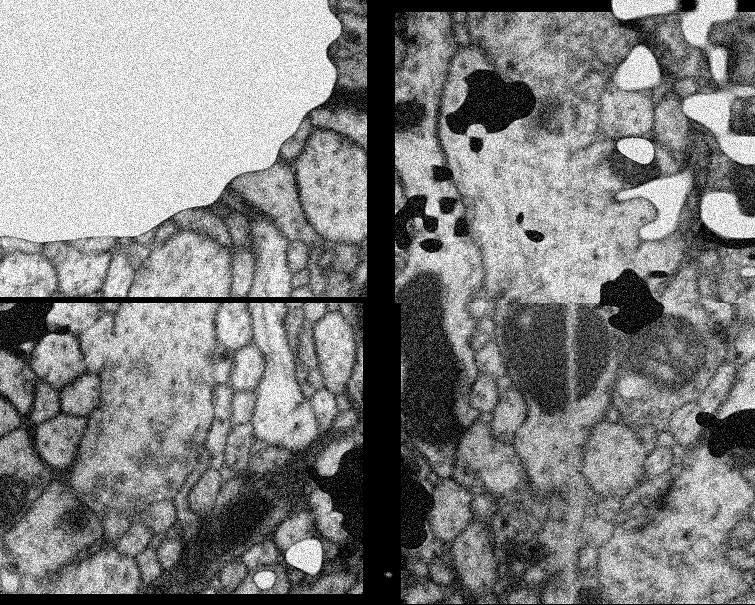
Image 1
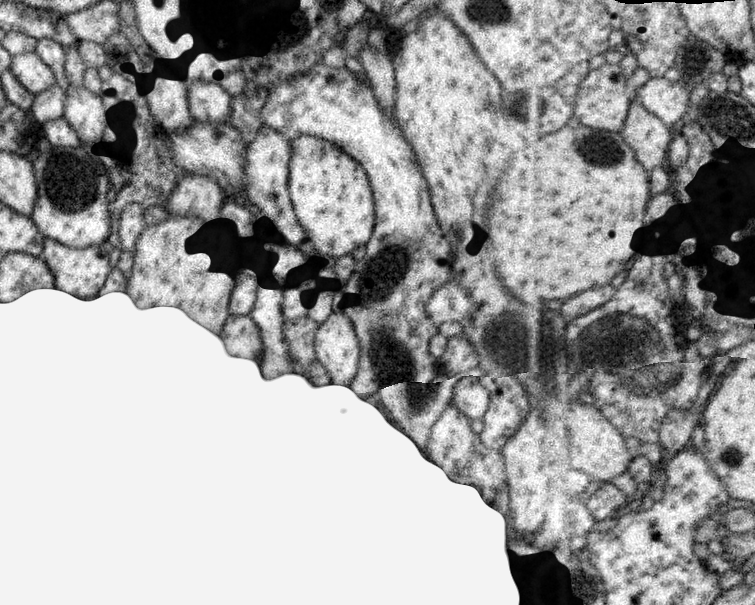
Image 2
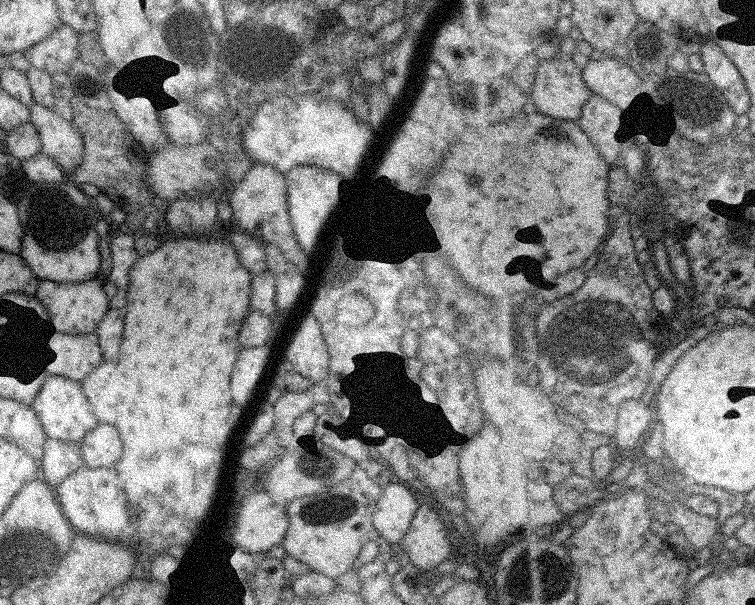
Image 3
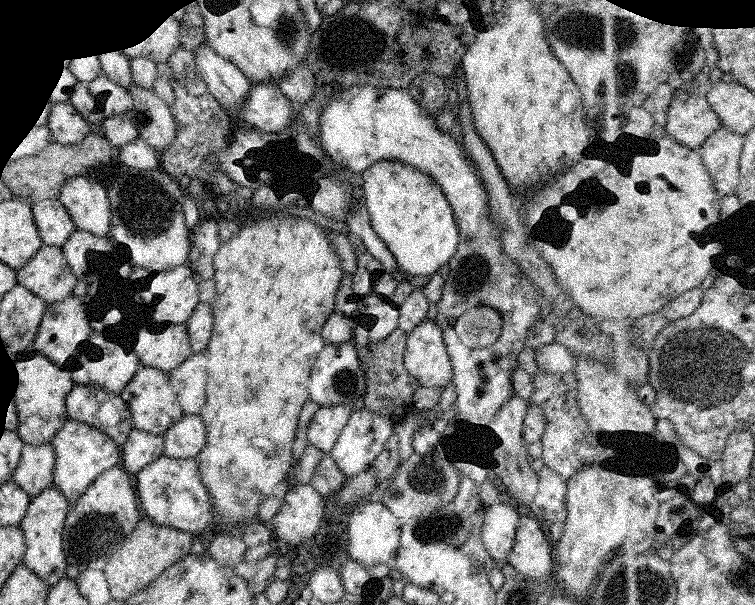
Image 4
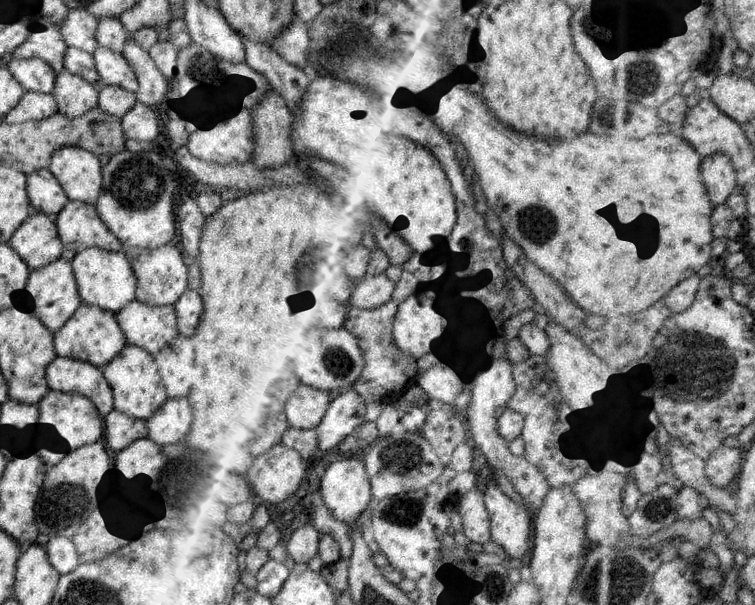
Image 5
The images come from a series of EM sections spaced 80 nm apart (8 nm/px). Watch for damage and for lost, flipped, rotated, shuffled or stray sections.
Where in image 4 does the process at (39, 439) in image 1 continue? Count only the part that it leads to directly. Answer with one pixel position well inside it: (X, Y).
(170, 493)

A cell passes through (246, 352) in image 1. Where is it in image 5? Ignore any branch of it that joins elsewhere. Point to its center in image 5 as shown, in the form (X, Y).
(308, 405)

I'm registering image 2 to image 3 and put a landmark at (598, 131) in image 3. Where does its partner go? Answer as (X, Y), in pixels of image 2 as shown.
(639, 148)

